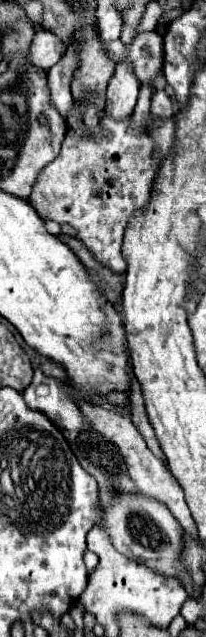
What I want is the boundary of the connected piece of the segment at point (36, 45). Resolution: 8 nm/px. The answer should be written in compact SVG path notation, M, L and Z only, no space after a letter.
M41 29L37 31L31 43L29 59L43 69L51 69L63 57L63 53L65 53L65 45L61 45L61 41L57 41L55 35Z

